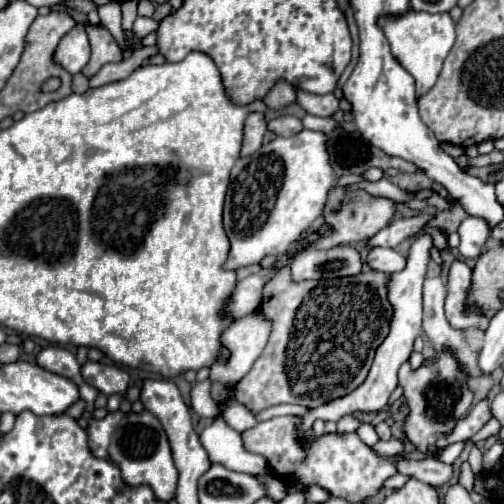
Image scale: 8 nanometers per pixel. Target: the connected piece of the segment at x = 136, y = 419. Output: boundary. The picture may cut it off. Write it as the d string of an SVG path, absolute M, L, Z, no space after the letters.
M122 410L108 412L102 420L92 418L88 422L86 434L88 434L90 452L96 458L104 458L104 460L116 464L122 470L122 478L126 484L130 484L130 486L148 484L148 486L152 486L156 498L162 498L164 502L174 498L178 470L172 462L166 432L154 414L150 414L148 410L142 410L140 414L136 414L136 412L124 414Z

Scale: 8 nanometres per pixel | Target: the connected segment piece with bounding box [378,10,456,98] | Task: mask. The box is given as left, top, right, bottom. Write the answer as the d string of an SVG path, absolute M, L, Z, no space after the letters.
M406 10L404 14L390 14L390 16L380 16L378 26L382 28L384 36L390 42L392 56L406 68L414 80L416 80L416 96L424 96L438 80L444 58L454 46L456 40L456 24L450 18L448 12L444 14L430 14L430 12L416 12L416 10Z

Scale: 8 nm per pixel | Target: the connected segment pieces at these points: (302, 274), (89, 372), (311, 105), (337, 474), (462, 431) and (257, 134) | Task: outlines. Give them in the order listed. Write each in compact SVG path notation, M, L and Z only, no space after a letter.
M336 246L330 250L304 250L290 264L292 280L320 280L320 278L342 278L358 274L362 268L360 254L352 246Z
M88 360L82 366L82 378L86 384L94 386L96 390L104 392L106 396L124 394L128 388L128 380L130 380L122 368L108 366L102 362L92 362L92 360Z
M298 92L298 104L308 114L314 114L314 116L334 116L334 112L340 110L340 104L334 98L334 94L314 96L314 94L306 94L306 92Z
M280 416L272 418L268 422L260 422L256 428L242 432L244 444L250 452L266 456L270 468L282 482L300 480L306 486L318 484L326 488L334 498L346 498L350 502L366 500L368 496L374 496L386 478L394 476L394 464L388 456L380 458L376 456L354 432L350 434L324 434L320 440L306 444L308 432L300 432L294 428L296 418L294 416Z
M478 402L478 404L472 408L472 412L470 412L466 418L462 418L462 422L458 422L458 426L456 426L450 434L438 436L438 446L444 448L444 446L448 446L448 444L452 444L452 442L468 440L468 438L474 436L490 418L492 418L490 408L488 408L488 410L484 410L484 408L480 410L480 402Z
M258 112L250 114L250 116L246 118L246 124L244 124L244 144L242 144L240 156L250 156L250 154L254 154L254 152L262 146L264 132L266 132L264 114L258 114Z

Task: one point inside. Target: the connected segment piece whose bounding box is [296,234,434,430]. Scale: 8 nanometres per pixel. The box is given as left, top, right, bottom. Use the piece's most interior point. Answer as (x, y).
(405, 286)

